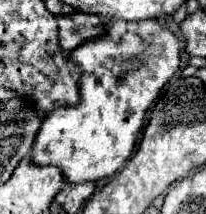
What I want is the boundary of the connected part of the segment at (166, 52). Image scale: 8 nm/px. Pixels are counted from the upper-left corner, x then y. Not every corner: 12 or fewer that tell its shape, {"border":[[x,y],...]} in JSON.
{"border":[[113,20],[71,58],[81,102],[29,160],[69,184],[119,172],[179,68],[157,20]]}

